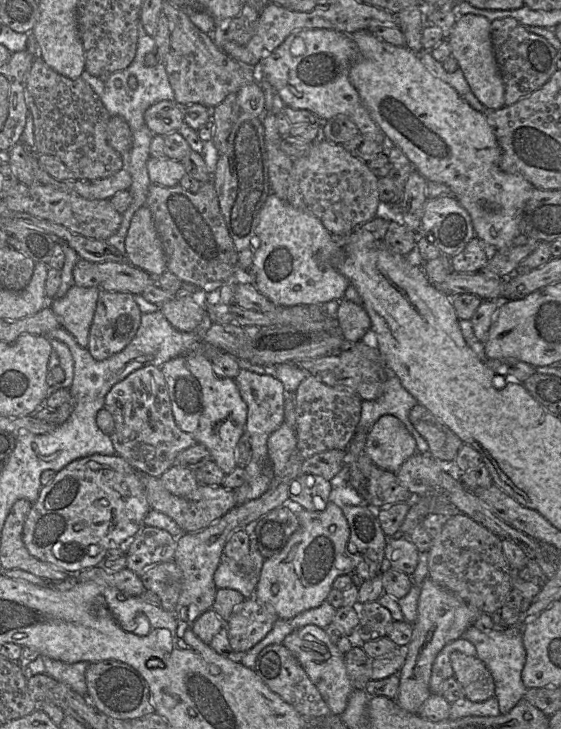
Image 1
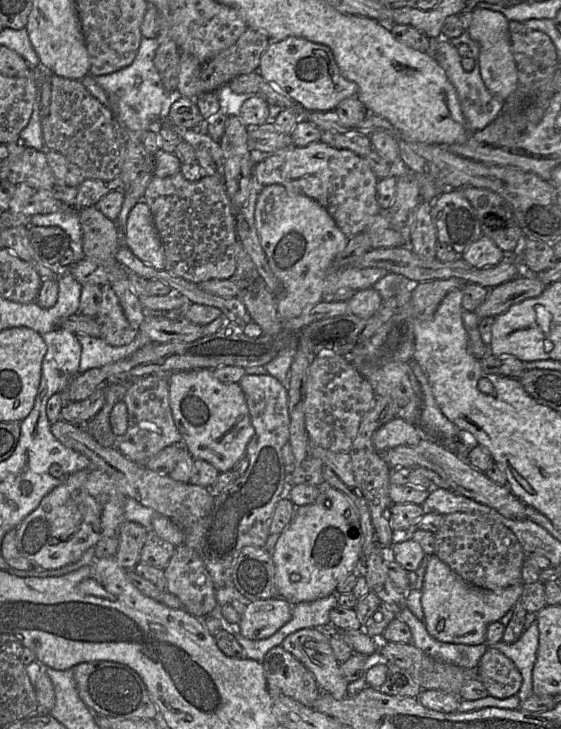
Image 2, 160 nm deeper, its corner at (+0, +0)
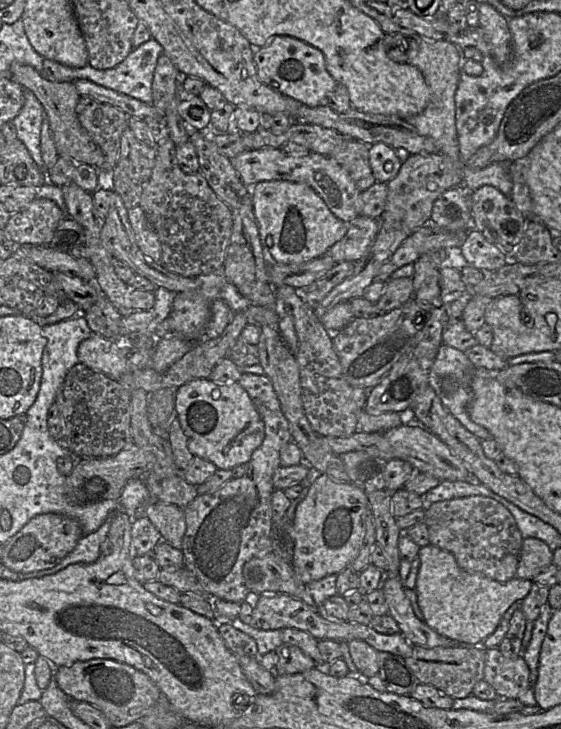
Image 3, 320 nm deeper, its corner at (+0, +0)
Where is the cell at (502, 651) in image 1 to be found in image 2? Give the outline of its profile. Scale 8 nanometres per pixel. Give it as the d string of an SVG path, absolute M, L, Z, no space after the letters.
M535 620L532 625L524 630L520 638L507 644L499 641L489 647L495 648L507 656L516 665L522 676L522 684L517 696L520 702L525 701L532 692L532 669L536 660L539 643L539 628Z

